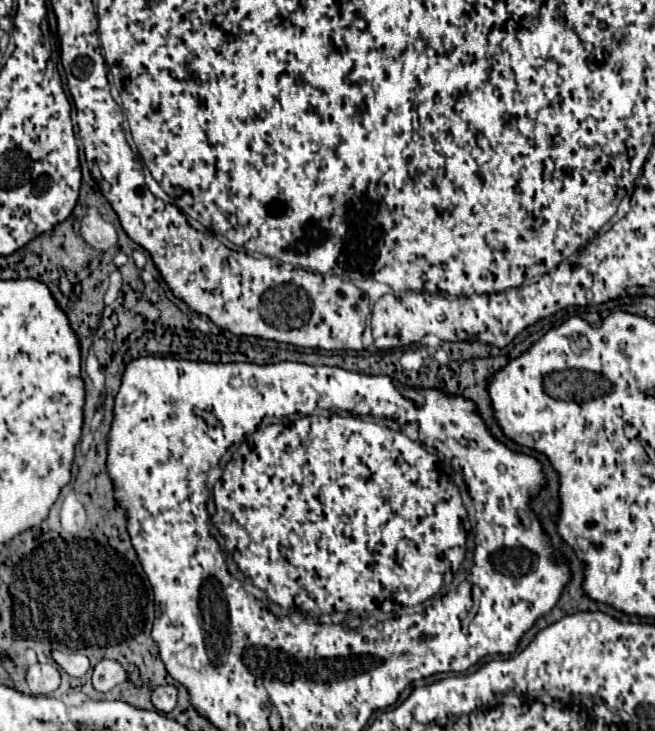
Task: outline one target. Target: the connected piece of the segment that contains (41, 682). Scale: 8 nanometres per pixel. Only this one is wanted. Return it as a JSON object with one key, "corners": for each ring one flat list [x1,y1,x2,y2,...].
{"corners":[[36,663,27,672,27,684,33,694,49,694,61,683,59,669,50,663]]}

